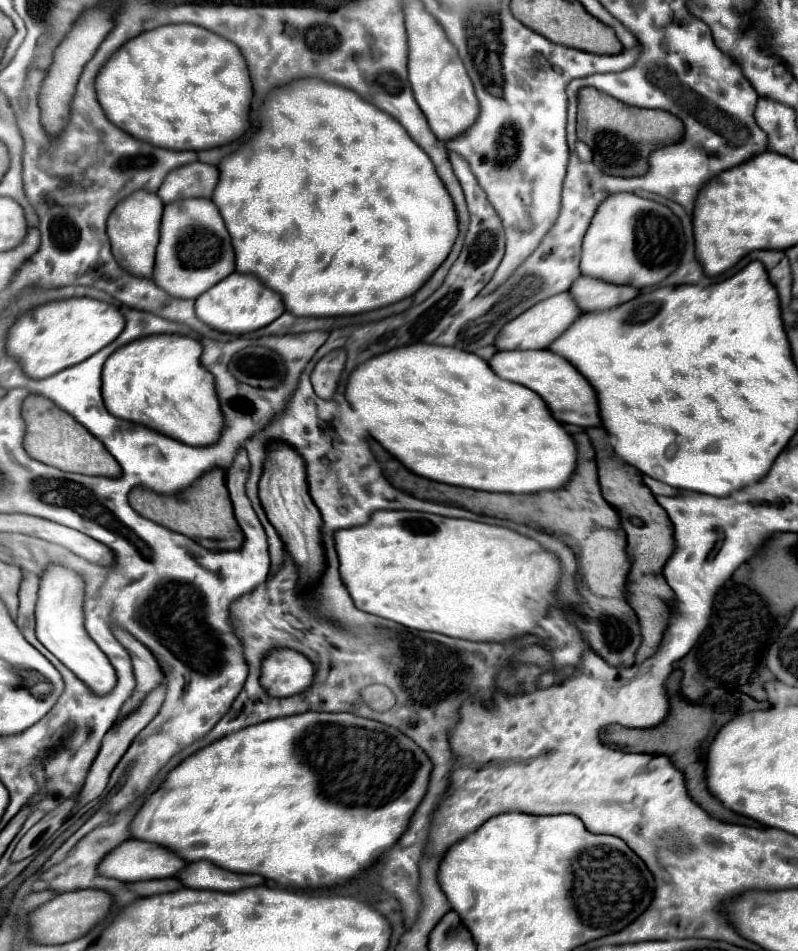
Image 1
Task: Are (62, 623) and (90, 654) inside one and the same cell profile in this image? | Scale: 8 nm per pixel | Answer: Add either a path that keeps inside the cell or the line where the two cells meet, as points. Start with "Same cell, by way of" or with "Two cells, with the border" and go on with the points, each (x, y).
Same cell, by way of (71, 644)

